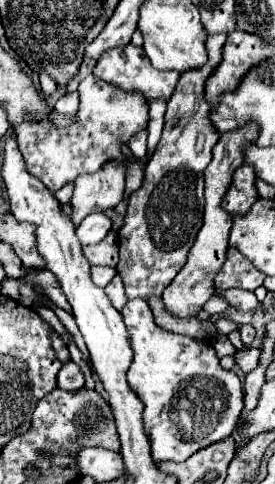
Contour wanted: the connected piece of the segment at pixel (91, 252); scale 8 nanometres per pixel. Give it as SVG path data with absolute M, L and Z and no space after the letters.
M112 230L102 242L94 246L82 246L84 256L90 260L94 266L116 266L118 264L118 242L116 242L116 232Z

